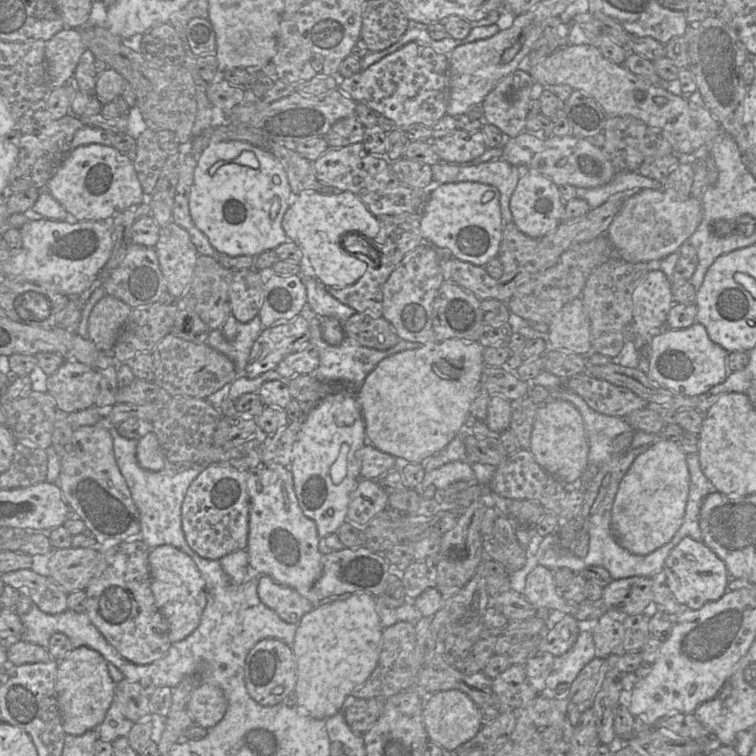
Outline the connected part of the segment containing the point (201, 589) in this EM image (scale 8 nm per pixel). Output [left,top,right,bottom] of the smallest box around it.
[148,545,207,642]

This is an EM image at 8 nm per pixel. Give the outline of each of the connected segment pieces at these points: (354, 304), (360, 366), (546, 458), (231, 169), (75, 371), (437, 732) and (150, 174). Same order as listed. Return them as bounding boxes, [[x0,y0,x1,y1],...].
[[327,213,424,317],[301,305,422,391],[530,399,589,486],[189,140,291,257],[46,360,99,413],[423,690,480,751],[132,128,167,196]]

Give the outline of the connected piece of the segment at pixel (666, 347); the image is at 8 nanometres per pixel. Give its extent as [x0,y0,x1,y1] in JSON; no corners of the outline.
[647,322,729,396]

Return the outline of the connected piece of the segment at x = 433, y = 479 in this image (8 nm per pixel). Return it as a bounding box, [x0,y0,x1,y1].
[421,461,477,489]

